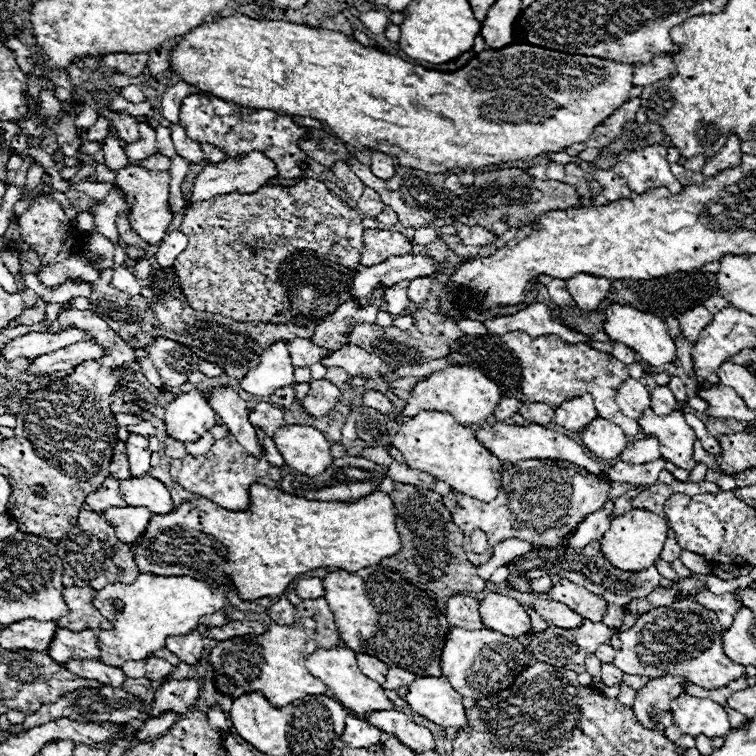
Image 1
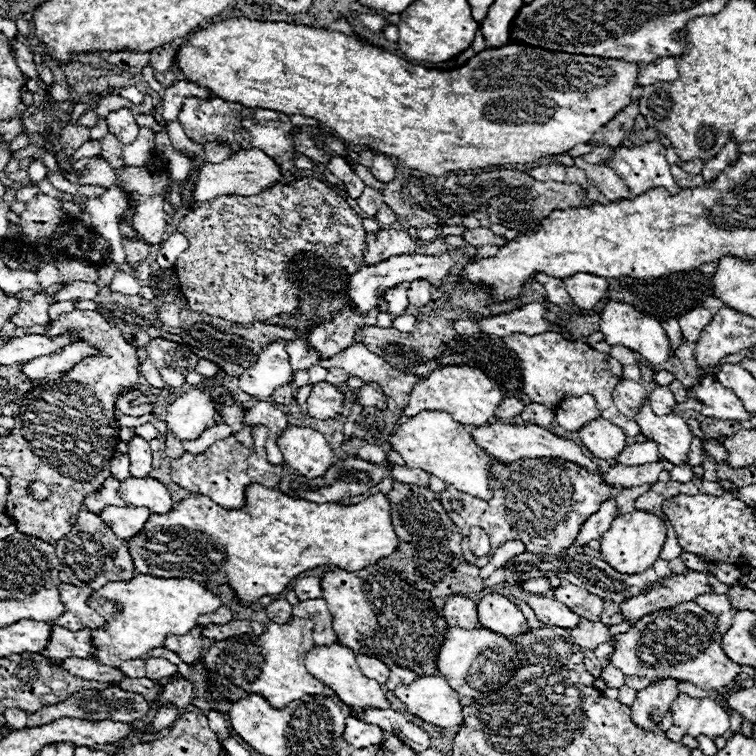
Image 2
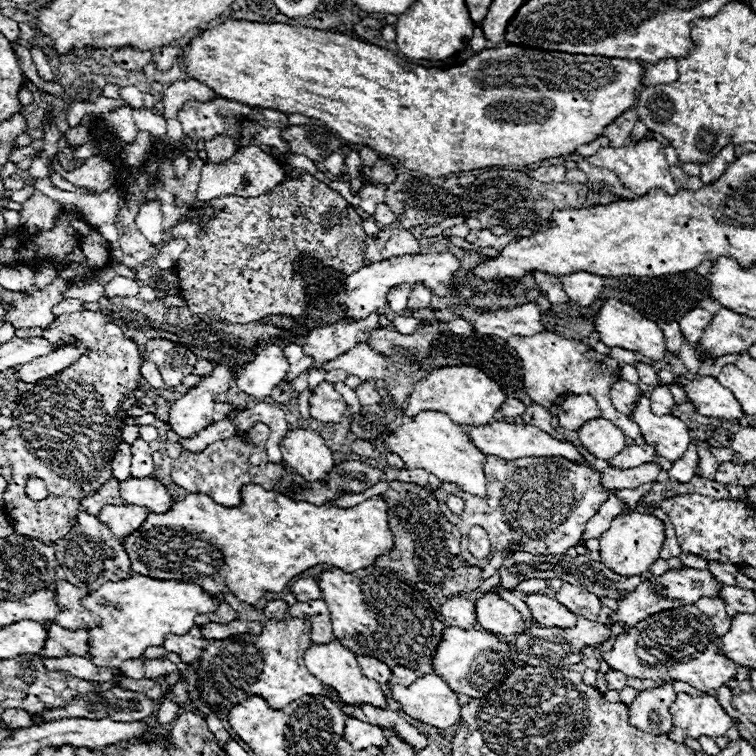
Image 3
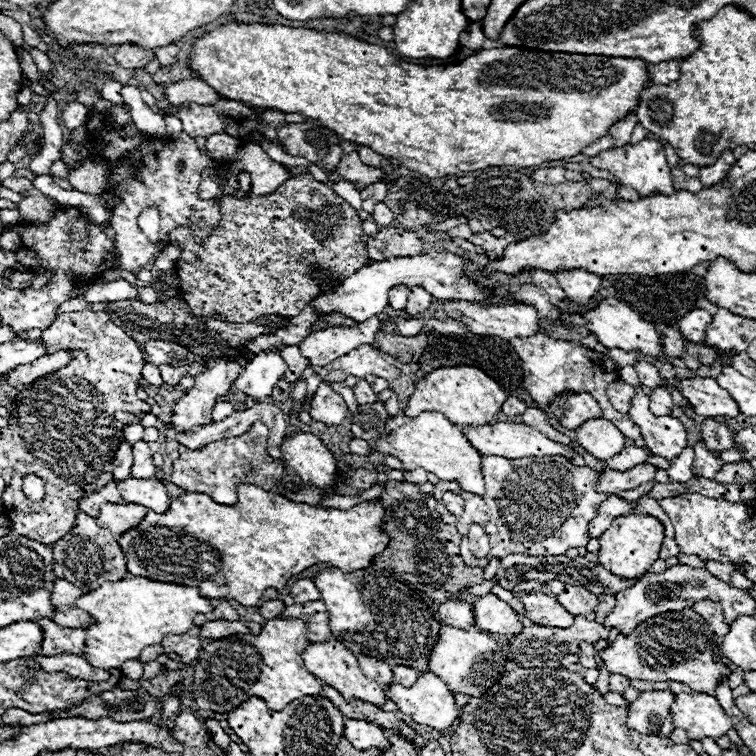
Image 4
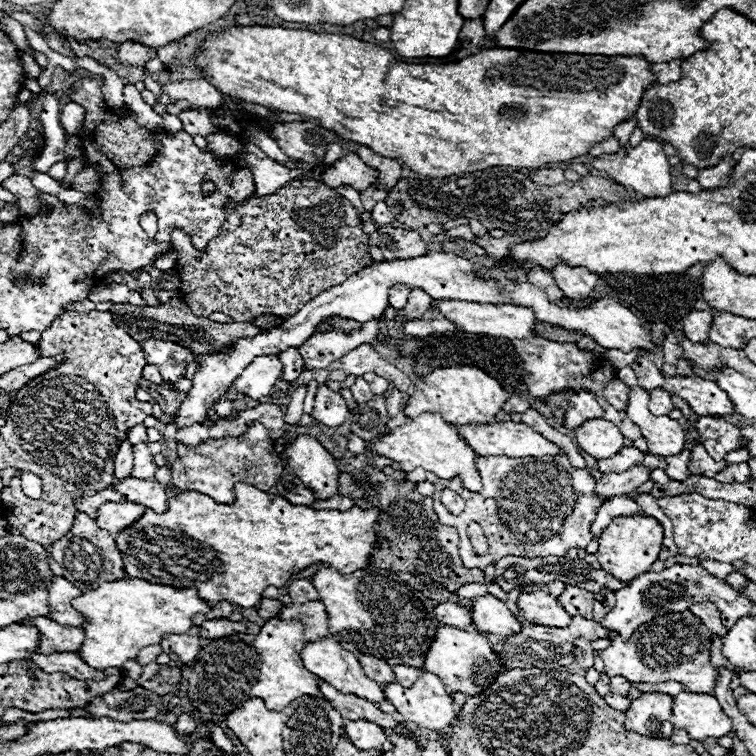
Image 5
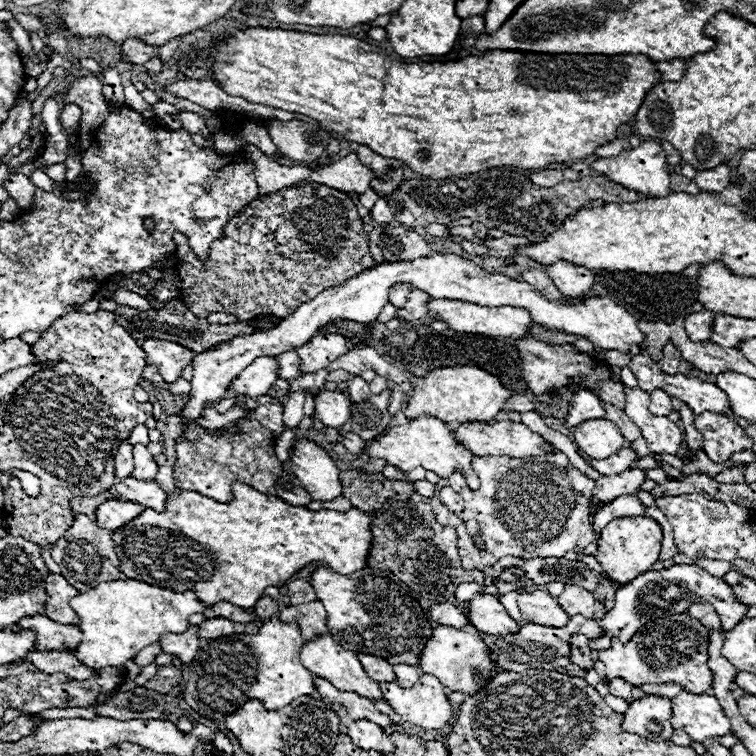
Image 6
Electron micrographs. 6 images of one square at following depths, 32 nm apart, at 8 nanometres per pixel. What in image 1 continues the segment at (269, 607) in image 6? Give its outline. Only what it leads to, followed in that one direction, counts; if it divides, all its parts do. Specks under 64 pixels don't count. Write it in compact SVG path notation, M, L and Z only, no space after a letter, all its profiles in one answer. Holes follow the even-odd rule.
M280 598L278 602L274 602L270 608L268 608L268 616L276 622L276 624L294 624L296 622L296 606L286 600L286 598Z

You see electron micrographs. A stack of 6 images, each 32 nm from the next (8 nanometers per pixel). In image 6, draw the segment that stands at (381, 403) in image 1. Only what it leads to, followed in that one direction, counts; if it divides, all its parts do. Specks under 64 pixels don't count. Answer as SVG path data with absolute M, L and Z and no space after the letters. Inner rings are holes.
M360 376L354 378L354 382L348 386L348 392L350 392L350 398L354 402L364 402L370 398L370 388L368 388L368 382L362 380Z

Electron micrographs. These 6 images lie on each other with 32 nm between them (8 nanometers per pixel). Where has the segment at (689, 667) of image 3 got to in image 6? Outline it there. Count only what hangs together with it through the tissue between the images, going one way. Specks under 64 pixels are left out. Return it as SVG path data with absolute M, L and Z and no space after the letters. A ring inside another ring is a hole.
M672 614L644 624L626 644L616 640L608 650L600 650L598 658L606 666L606 678L624 678L632 686L676 682L692 694L712 690L714 672L708 666L708 628L690 614Z

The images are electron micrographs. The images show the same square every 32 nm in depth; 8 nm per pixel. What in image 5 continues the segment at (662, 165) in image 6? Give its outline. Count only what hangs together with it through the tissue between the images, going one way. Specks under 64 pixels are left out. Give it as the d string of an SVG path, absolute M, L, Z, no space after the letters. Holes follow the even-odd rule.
M642 140L638 146L622 146L614 154L602 154L590 162L596 170L606 170L610 178L624 188L632 188L642 196L668 196L672 194L670 164L662 150L662 144L656 140Z

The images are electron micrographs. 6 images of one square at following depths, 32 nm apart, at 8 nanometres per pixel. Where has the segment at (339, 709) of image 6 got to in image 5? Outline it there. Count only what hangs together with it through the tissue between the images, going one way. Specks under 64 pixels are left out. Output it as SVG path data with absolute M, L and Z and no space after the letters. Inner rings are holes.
M320 682L320 694L342 714L344 720L356 720L356 718L368 718L368 722L376 722L380 728L396 728L400 722L392 718L392 714L382 712L376 704L356 698L356 696L344 696L334 686Z

